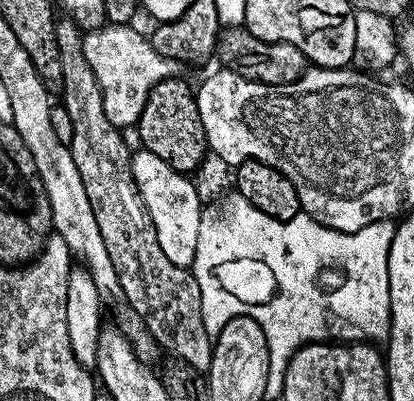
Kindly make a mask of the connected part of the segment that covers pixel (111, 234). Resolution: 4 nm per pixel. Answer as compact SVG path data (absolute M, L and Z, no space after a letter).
M59 18L55 21L55 33L63 75L61 103L69 110L69 119L73 122L73 142L69 147L77 170L81 170L81 182L85 182L85 194L89 194L97 230L101 230L105 250L109 250L109 262L113 262L113 270L117 270L119 292L164 353L171 352L167 354L183 360L200 374L206 373L211 366L211 343L205 332L201 290L194 271L173 266L173 262L165 258L161 242L157 242L157 230L153 230L153 222L131 173L132 149L127 149L124 133L109 122L101 86L85 59L84 29L70 18Z

